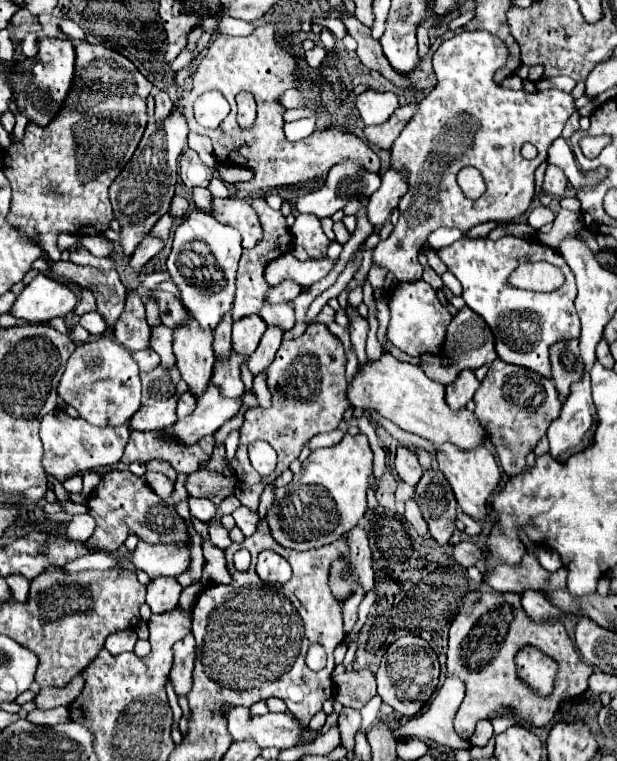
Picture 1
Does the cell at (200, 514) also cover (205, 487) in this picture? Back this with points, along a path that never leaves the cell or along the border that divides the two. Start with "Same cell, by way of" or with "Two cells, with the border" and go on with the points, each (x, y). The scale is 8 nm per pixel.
Two cells, with the border (190, 497), (195, 497), (197, 499), (209, 499), (210, 501), (212, 501), (212, 503), (214, 503), (214, 505), (217, 506)

